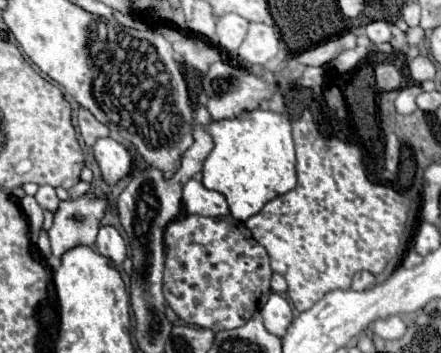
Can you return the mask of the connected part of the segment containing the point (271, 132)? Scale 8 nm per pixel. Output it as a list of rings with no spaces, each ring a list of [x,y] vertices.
[[[198,107],[196,121],[214,141],[210,155],[204,161],[202,183],[206,189],[218,191],[226,197],[234,219],[246,221],[260,213],[268,201],[296,187],[296,155],[288,117],[274,111],[254,109],[232,119],[214,121],[204,107]]]

